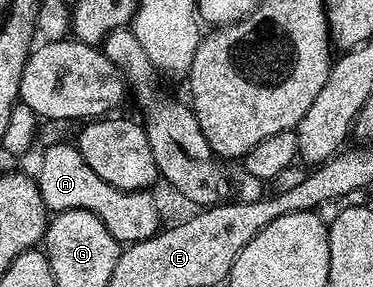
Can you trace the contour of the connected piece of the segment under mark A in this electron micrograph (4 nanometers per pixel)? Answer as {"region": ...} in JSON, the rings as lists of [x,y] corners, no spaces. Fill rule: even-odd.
{"region":[[[74,144],[49,145],[42,152],[37,180],[41,199],[52,214],[74,209],[93,211],[93,215],[97,215],[101,223],[109,227],[109,235],[113,235],[120,243],[144,241],[160,232],[161,220],[157,203],[150,192],[134,193],[105,183],[105,179],[101,179],[101,175],[97,175],[97,171],[85,163],[81,151]]]}

